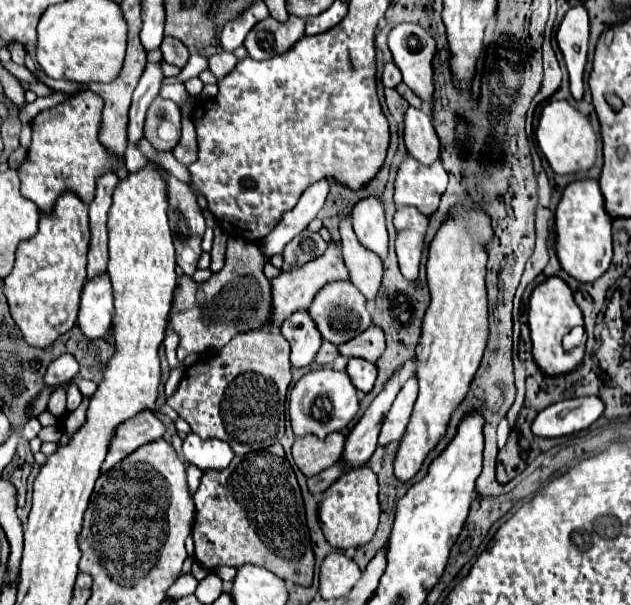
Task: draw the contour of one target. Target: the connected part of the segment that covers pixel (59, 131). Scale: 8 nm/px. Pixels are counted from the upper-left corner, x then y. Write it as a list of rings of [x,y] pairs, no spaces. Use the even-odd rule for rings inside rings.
[[[84,91],[52,109],[38,113],[32,121],[32,143],[26,159],[18,167],[18,177],[22,183],[20,193],[34,201],[40,213],[52,213],[56,199],[64,191],[76,193],[86,205],[90,205],[96,193],[96,177],[102,177],[108,171],[116,173],[118,179],[128,177],[126,167],[98,141],[102,107],[104,101],[96,93]]]

